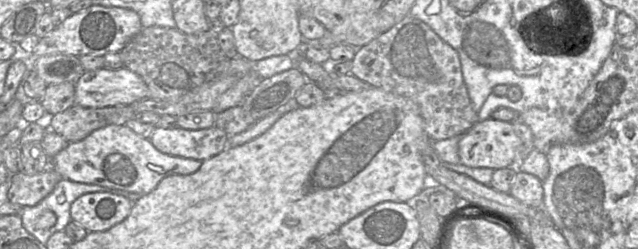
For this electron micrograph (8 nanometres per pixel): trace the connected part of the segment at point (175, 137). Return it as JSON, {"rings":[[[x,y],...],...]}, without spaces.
{"rings":[[[216,125],[199,130],[155,127],[150,142],[160,152],[205,161],[228,147],[229,136]]]}

